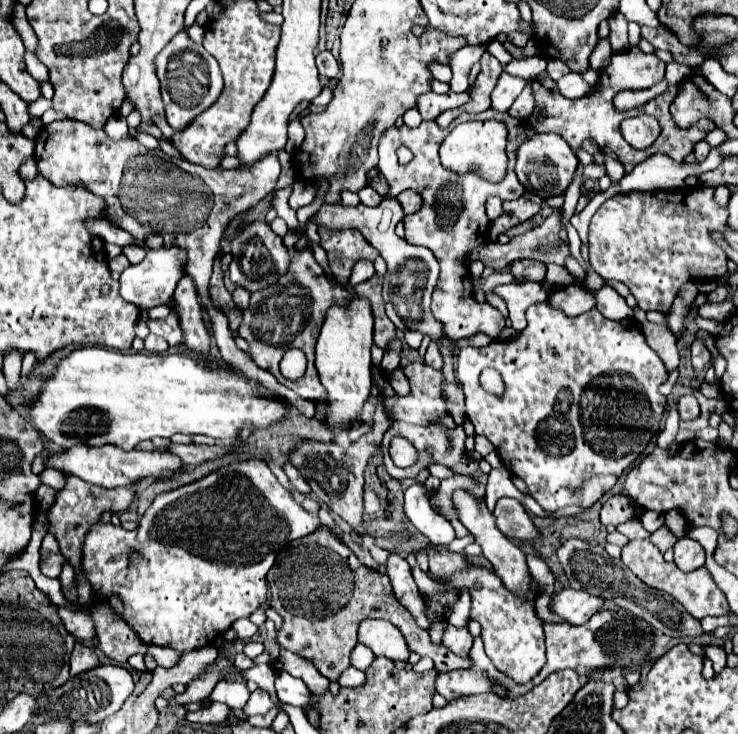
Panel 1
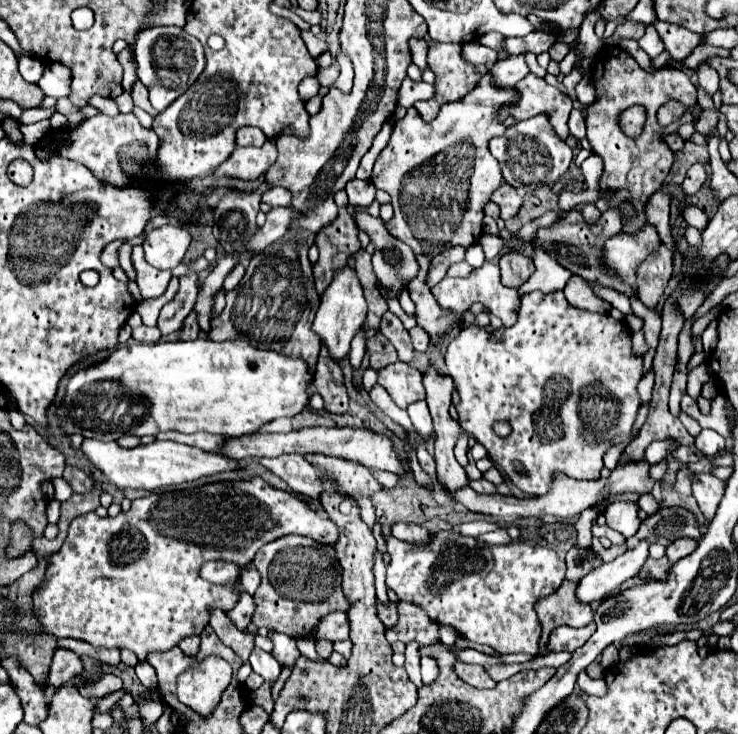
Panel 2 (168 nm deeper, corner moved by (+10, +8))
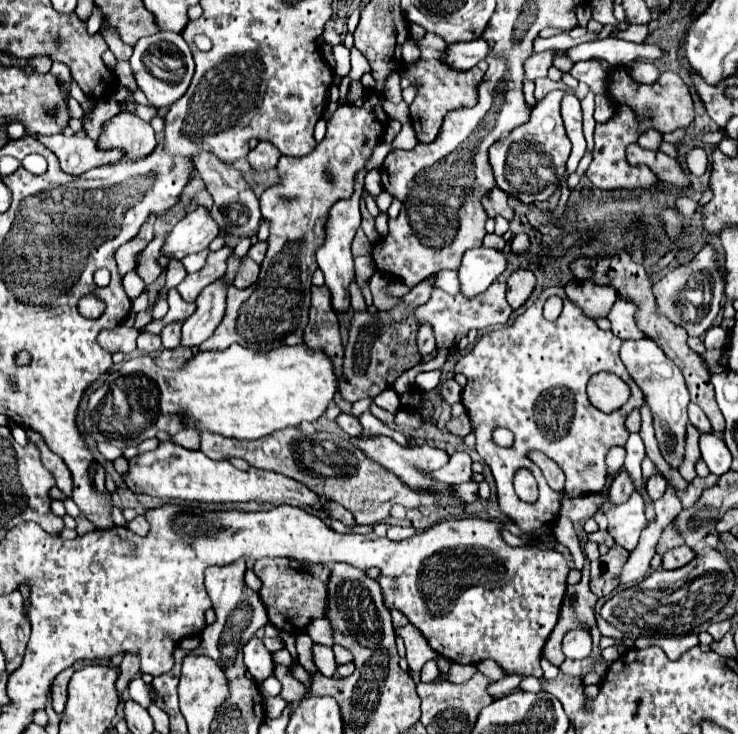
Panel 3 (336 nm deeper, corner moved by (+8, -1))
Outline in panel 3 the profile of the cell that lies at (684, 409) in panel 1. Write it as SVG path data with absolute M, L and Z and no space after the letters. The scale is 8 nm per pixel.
M694 403L688 405L688 419L700 433L712 433L712 425L698 405L694 405Z

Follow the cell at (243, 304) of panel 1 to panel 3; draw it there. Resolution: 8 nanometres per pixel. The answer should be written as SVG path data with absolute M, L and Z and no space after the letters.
M246 259L246 261L242 263L242 267L238 269L238 273L236 273L234 287L236 287L236 289L246 289L246 287L250 287L250 285L258 279L258 271L260 271L258 263L254 263L252 259Z

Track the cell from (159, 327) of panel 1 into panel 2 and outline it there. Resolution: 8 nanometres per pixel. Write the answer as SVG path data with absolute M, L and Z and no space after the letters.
M192 272L192 274L180 276L180 290L178 290L176 298L162 308L160 318L158 318L158 328L164 336L182 328L184 318L194 308L196 292L198 292L198 274Z

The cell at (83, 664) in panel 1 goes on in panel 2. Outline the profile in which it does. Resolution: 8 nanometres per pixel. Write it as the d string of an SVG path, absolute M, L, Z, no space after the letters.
M58 648L54 658L52 658L52 666L50 666L50 674L48 674L48 684L54 688L64 686L68 680L72 680L72 676L76 676L76 672L82 672L82 662L80 658L70 652L70 650L62 650Z

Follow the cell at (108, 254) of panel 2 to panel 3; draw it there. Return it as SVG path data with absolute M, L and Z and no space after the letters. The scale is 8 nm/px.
M150 217L150 219L142 225L142 231L140 231L132 241L128 241L126 245L122 245L122 247L116 251L116 263L118 263L120 275L126 275L130 269L134 269L134 259L136 259L136 255L152 241L152 225L154 225L154 217Z

